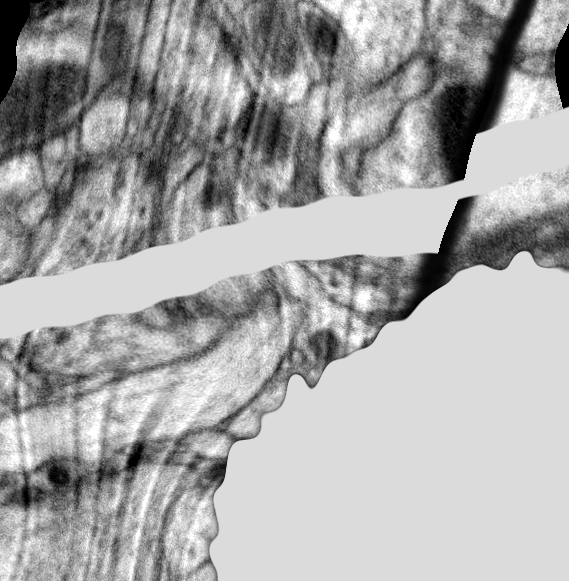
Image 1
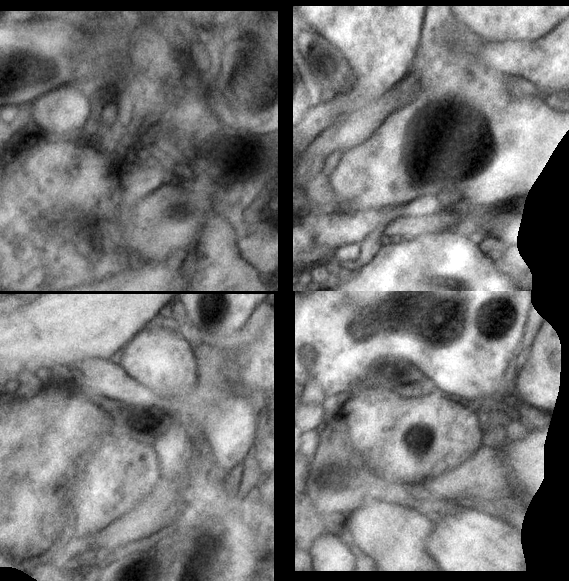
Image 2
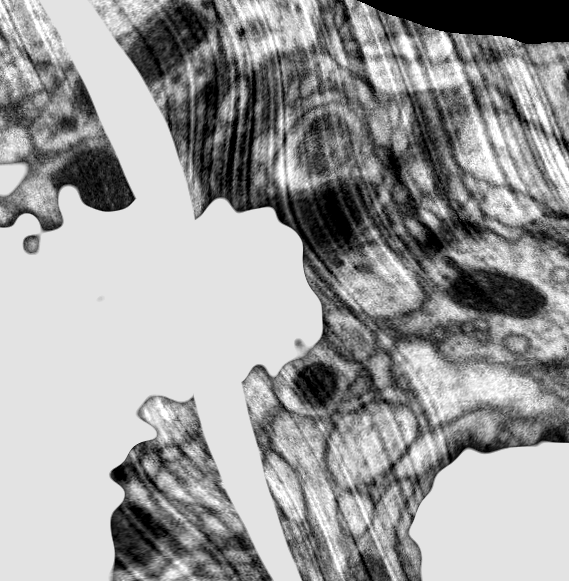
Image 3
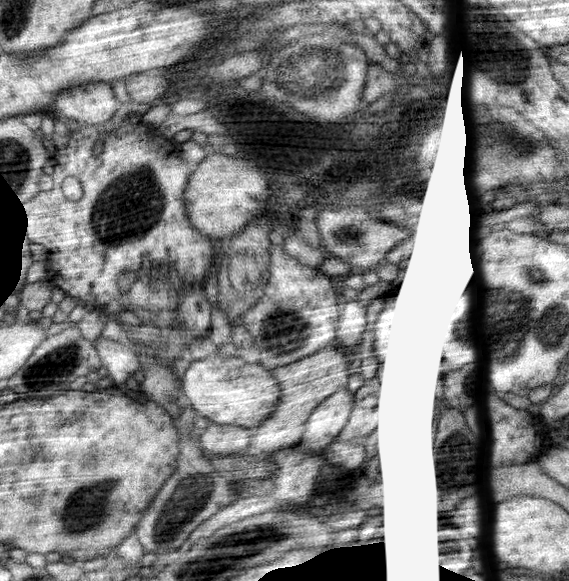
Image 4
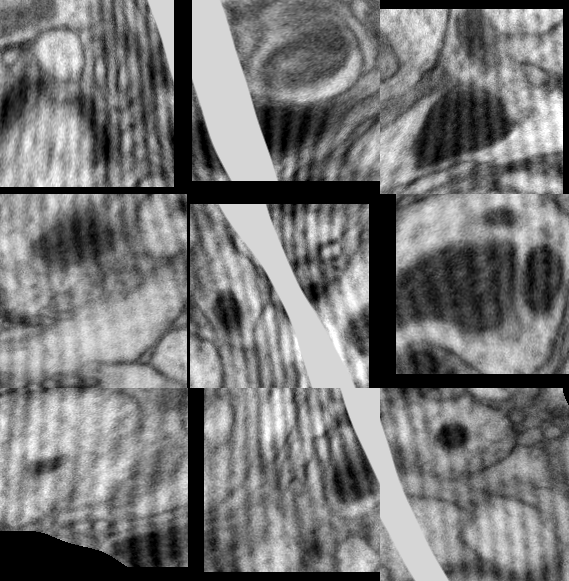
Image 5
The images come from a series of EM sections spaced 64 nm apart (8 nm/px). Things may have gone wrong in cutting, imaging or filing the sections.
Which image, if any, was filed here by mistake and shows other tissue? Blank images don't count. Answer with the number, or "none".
none

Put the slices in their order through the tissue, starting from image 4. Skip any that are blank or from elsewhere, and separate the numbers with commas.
4, 3, 5, 2, 1

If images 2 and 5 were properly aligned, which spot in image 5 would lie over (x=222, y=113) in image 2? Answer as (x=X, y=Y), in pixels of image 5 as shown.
(x=258, y=89)

